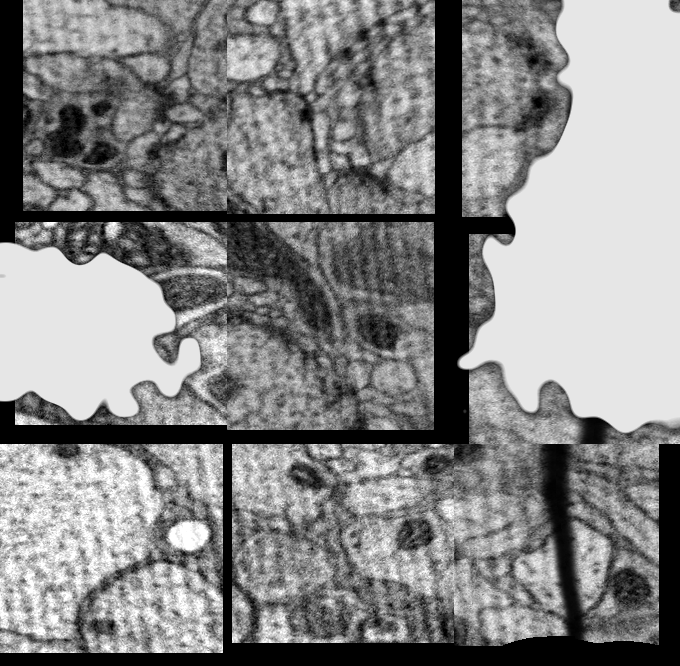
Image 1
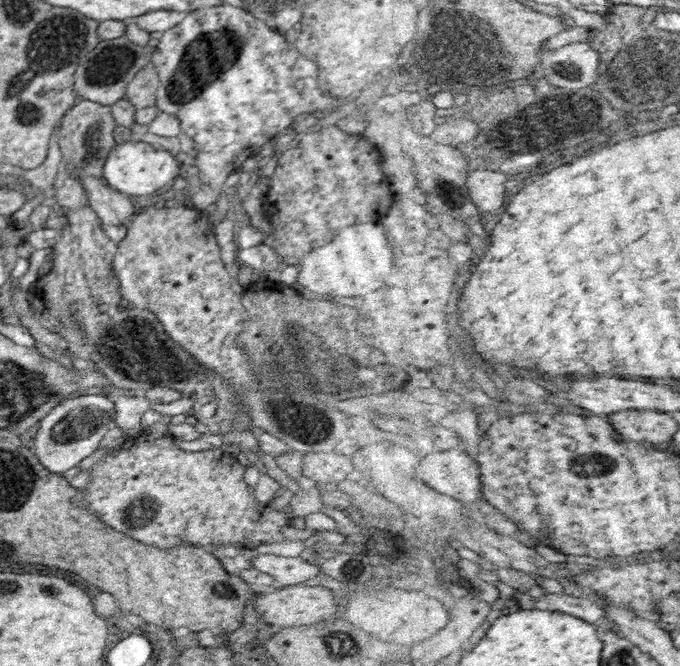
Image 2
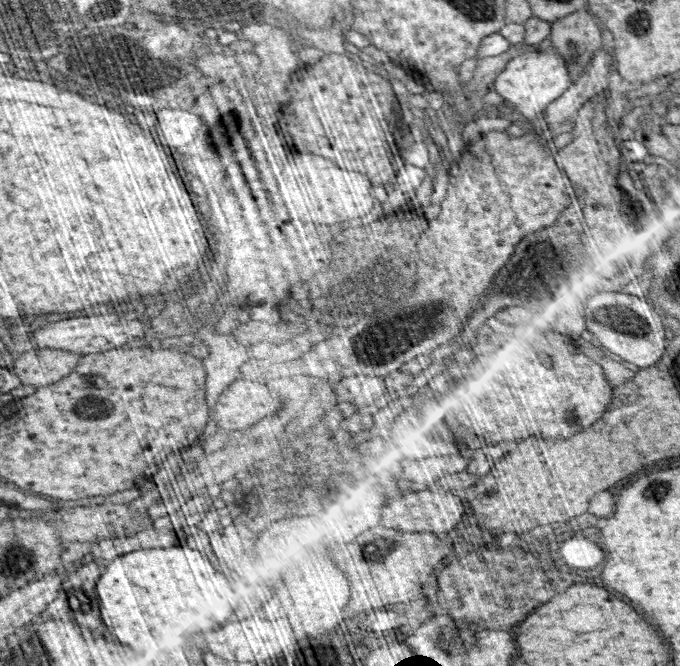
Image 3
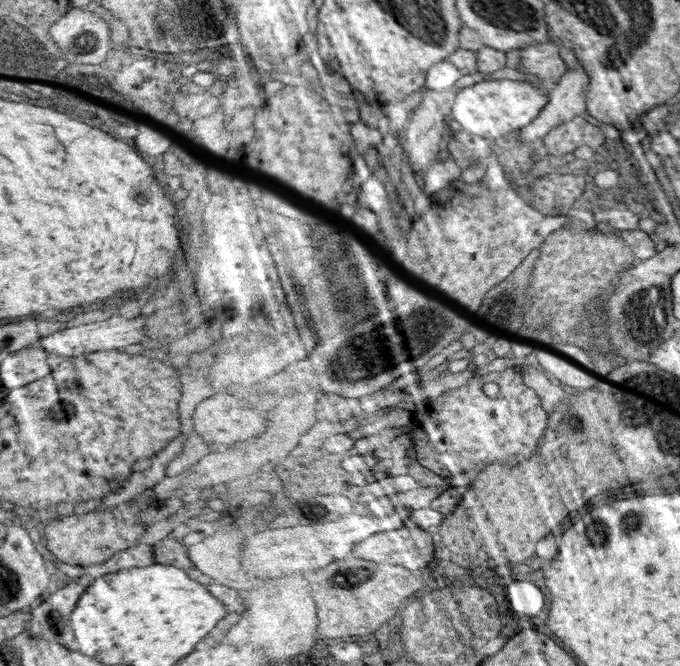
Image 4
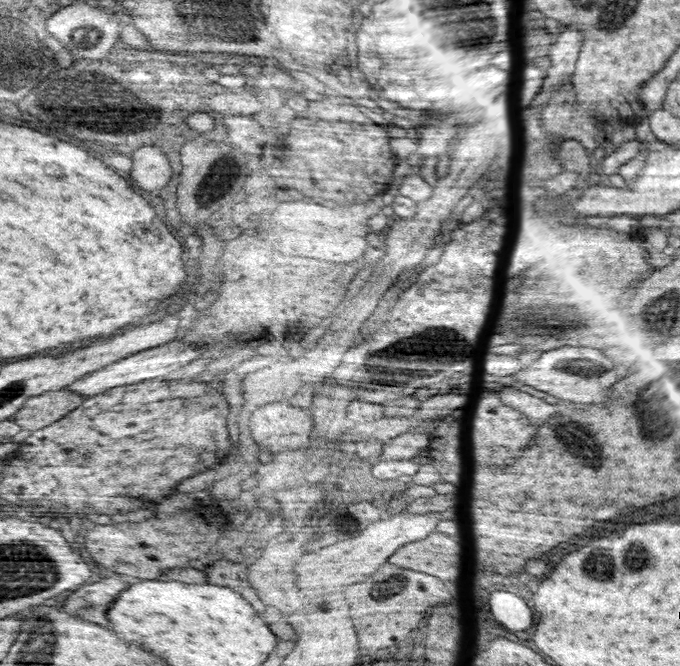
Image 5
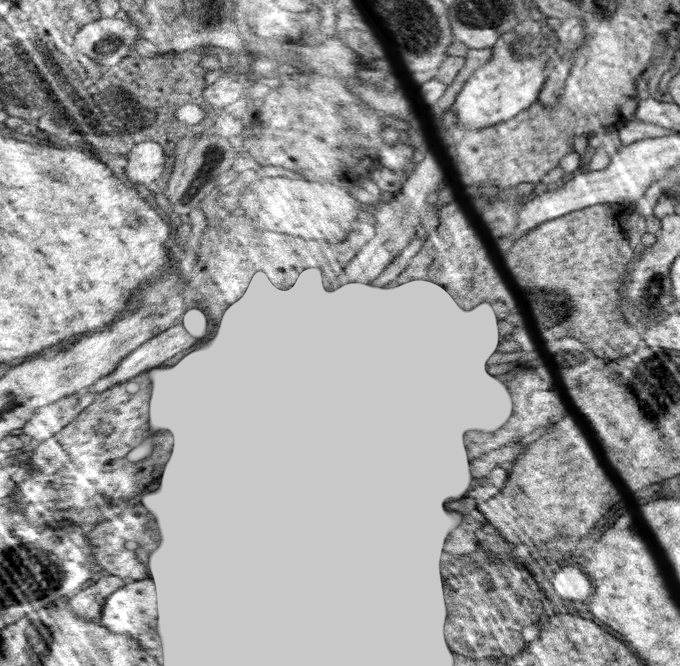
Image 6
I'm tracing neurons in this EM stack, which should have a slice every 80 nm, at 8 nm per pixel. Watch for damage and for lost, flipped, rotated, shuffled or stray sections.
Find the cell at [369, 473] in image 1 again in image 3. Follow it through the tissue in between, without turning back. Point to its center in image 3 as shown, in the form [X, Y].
[426, 474]

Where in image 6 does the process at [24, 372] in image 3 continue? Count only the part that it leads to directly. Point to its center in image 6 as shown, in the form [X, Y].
[49, 419]

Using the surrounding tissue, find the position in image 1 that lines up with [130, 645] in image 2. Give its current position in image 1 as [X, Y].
[194, 526]

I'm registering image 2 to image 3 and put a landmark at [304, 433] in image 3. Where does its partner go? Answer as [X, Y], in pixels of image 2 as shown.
[384, 503]

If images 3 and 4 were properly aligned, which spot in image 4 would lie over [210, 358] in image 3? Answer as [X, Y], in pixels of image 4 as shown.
[183, 371]

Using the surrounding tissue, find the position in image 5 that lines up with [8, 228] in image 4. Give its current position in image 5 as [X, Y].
[10, 264]

